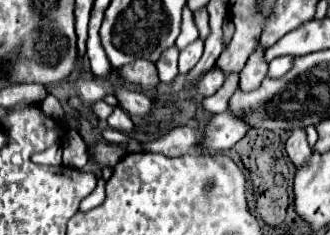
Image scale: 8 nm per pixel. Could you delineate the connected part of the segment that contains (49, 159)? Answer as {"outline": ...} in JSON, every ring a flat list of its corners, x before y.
{"outline":[[55,145,55,147,49,147,47,151,43,153,35,153,31,157,37,165,61,165,61,147]]}

